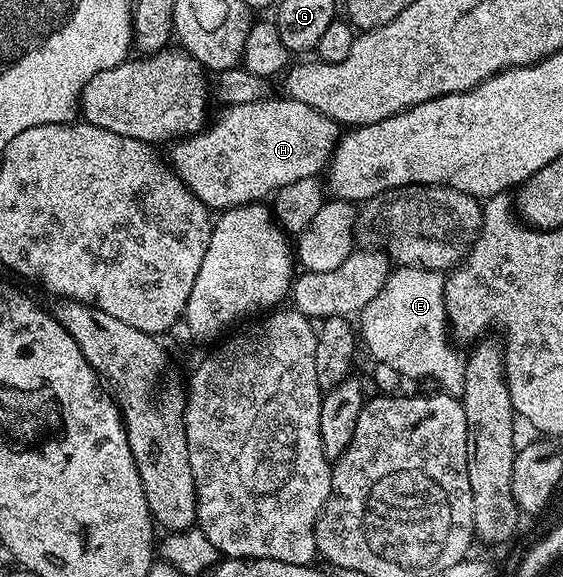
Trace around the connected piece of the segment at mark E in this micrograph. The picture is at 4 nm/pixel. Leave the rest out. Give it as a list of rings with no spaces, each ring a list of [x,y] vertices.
[[[400,265],[373,301],[358,313],[357,324],[359,320],[360,339],[376,363],[388,365],[407,380],[433,378],[446,393],[457,398],[464,390],[466,359],[451,346],[444,304],[445,280],[443,272]]]

